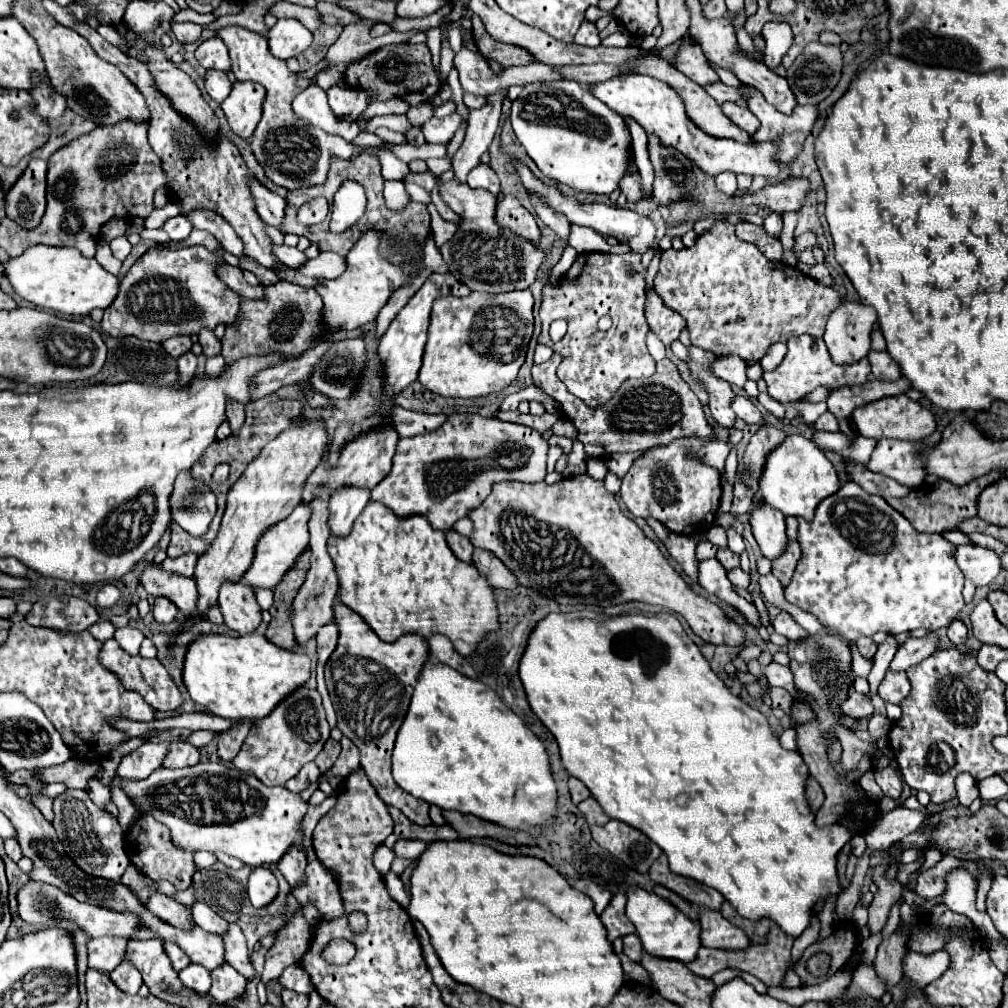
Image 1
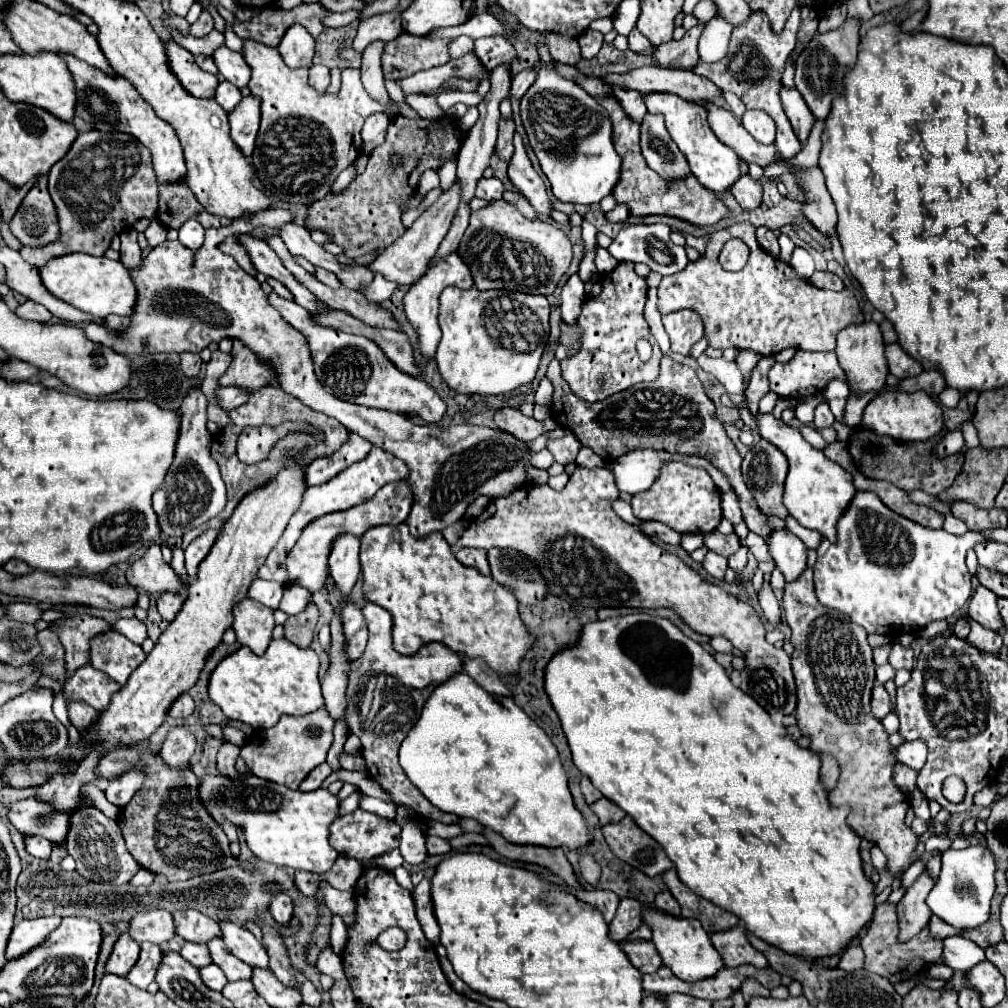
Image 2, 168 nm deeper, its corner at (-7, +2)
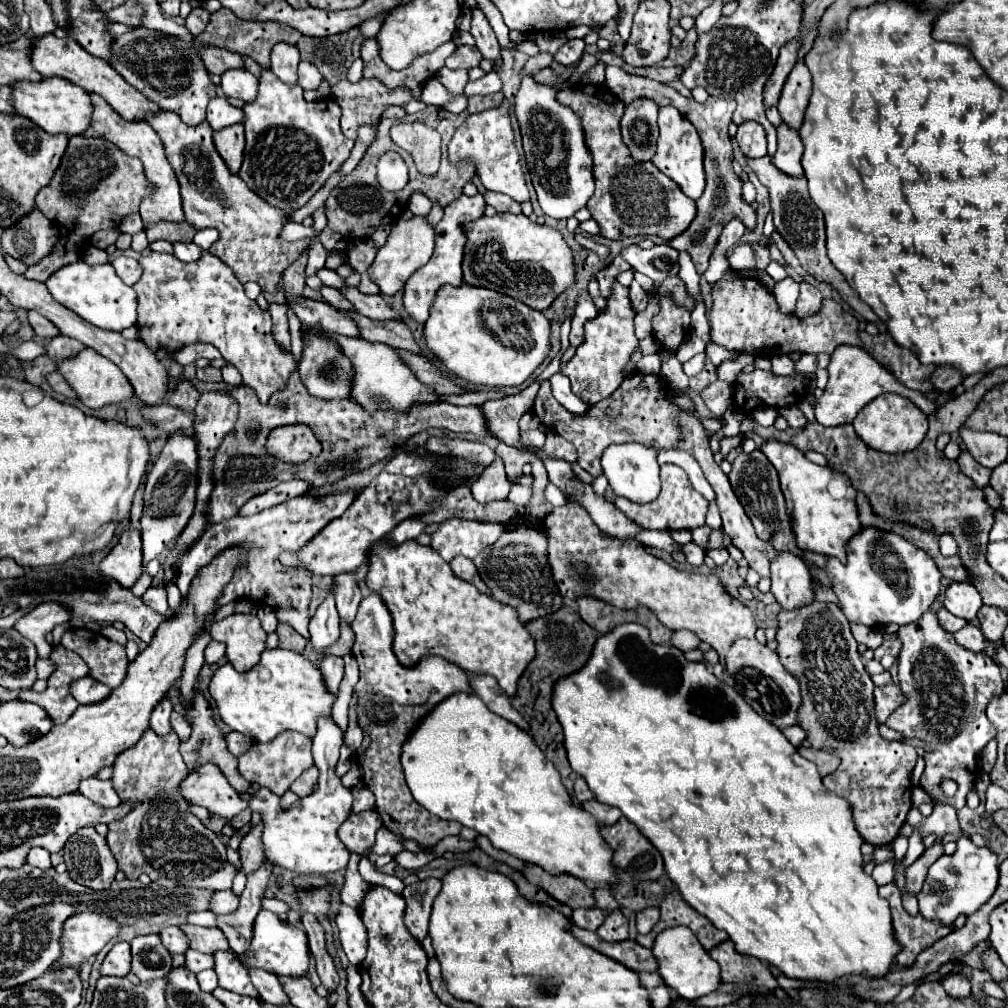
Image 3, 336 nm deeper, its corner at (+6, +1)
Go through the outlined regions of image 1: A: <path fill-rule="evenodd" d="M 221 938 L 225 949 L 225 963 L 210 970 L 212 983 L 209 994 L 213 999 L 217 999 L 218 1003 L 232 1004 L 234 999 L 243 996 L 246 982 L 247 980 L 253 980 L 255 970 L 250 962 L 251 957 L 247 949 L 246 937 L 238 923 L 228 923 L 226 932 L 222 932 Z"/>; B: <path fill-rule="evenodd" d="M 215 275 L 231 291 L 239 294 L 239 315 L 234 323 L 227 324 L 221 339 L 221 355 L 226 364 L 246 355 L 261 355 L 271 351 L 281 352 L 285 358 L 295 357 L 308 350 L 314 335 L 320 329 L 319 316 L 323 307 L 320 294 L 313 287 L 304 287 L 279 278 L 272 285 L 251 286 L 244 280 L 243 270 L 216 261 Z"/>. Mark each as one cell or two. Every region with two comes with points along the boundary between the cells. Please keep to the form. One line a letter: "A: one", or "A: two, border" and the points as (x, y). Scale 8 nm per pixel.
A: two, border (225, 962), (233, 966), (246, 980)
B: two, border (264, 286), (263, 294), (260, 297), (252, 298), (242, 294), (239, 295)

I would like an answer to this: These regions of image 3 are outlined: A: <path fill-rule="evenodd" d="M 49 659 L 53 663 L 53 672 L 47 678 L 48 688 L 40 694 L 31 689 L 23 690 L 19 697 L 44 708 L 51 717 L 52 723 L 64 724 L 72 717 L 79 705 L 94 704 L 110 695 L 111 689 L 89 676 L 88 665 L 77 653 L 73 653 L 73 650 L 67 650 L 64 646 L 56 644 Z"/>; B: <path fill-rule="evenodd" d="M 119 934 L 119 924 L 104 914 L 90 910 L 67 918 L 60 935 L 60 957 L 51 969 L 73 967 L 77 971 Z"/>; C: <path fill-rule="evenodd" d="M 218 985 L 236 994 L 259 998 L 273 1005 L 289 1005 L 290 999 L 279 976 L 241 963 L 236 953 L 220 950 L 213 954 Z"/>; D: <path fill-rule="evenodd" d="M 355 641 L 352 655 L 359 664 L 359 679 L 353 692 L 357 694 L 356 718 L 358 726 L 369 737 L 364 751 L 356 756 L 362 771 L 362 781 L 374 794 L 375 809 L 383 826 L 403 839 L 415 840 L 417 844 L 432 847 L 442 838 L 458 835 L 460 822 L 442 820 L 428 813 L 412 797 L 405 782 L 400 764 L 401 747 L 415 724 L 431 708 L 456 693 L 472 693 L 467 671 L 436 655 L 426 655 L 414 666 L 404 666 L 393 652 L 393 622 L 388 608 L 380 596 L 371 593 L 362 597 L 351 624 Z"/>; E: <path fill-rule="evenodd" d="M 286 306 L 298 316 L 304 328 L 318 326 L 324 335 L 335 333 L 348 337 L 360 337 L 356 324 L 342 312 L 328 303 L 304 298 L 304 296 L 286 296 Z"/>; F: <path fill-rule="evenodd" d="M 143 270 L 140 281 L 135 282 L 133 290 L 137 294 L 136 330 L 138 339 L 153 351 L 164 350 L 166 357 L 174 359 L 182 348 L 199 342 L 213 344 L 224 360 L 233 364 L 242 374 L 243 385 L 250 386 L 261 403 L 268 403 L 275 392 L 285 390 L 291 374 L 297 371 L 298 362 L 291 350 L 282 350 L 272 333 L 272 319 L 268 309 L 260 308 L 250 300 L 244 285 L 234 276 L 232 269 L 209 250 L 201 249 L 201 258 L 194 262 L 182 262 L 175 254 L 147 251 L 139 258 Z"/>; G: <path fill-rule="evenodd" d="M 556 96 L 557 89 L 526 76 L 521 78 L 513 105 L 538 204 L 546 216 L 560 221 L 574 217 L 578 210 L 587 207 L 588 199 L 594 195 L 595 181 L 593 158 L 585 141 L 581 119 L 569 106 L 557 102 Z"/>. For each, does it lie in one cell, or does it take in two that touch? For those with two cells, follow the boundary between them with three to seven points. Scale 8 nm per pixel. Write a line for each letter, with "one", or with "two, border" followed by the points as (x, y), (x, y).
A: two, border (88, 675), (78, 677), (69, 686), (70, 694), (79, 704)
B: one
C: two, border (244, 964), (243, 967), (259, 997)
D: one
E: one
F: one
G: one

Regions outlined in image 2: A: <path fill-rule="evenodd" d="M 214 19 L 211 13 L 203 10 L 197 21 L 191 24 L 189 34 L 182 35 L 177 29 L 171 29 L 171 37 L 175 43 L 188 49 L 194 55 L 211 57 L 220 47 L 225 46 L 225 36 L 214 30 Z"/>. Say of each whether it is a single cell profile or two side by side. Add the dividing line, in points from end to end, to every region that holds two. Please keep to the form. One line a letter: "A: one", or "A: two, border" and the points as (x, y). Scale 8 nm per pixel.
A: two, border (214, 30), (202, 36), (195, 37), (191, 33), (189, 34)

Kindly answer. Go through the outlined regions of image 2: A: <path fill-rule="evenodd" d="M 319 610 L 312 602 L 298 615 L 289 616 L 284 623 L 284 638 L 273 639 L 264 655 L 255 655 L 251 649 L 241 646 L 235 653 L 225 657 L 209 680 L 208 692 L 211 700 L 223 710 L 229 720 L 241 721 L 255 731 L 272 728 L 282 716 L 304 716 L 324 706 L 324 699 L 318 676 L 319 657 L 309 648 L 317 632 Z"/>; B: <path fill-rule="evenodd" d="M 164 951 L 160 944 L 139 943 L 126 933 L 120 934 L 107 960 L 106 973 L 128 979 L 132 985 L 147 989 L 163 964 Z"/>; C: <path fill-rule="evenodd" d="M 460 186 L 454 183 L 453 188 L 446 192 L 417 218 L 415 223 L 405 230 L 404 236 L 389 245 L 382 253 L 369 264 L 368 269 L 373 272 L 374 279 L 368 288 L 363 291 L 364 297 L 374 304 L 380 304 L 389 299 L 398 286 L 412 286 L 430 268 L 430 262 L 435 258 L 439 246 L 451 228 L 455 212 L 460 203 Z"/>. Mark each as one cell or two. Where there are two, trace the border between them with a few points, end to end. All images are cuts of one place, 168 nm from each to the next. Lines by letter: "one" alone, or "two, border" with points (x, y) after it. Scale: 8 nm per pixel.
A: two, border (283, 638), (297, 646), (308, 648)
B: two, border (140, 944), (138, 958), (126, 974), (126, 977)
C: two, border (374, 274), (380, 273), (397, 286)

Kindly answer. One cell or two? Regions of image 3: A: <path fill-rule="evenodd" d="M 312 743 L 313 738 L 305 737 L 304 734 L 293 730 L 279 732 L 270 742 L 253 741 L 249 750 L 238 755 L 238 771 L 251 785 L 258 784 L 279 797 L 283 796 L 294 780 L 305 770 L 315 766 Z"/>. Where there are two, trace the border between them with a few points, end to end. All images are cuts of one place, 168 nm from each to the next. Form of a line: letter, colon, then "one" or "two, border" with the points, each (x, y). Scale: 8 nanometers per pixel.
A: one

